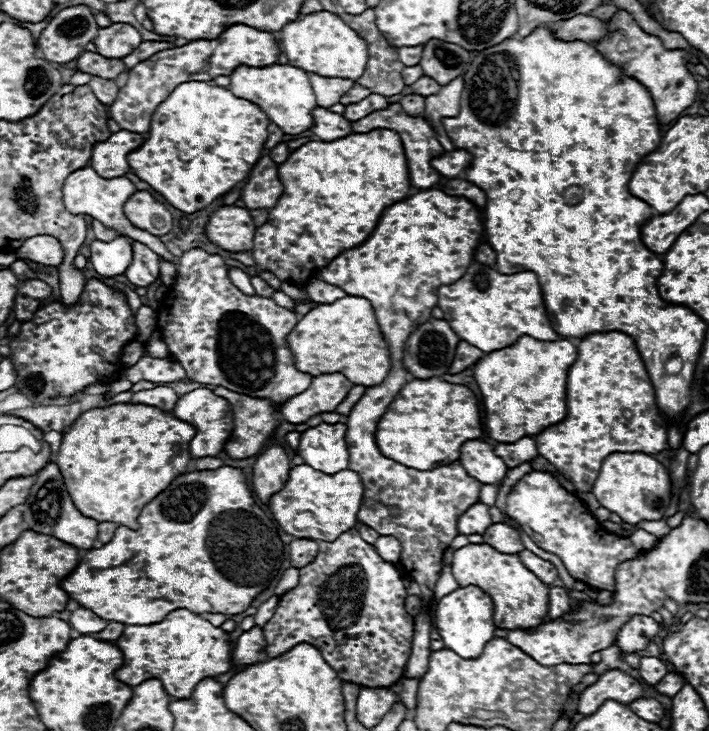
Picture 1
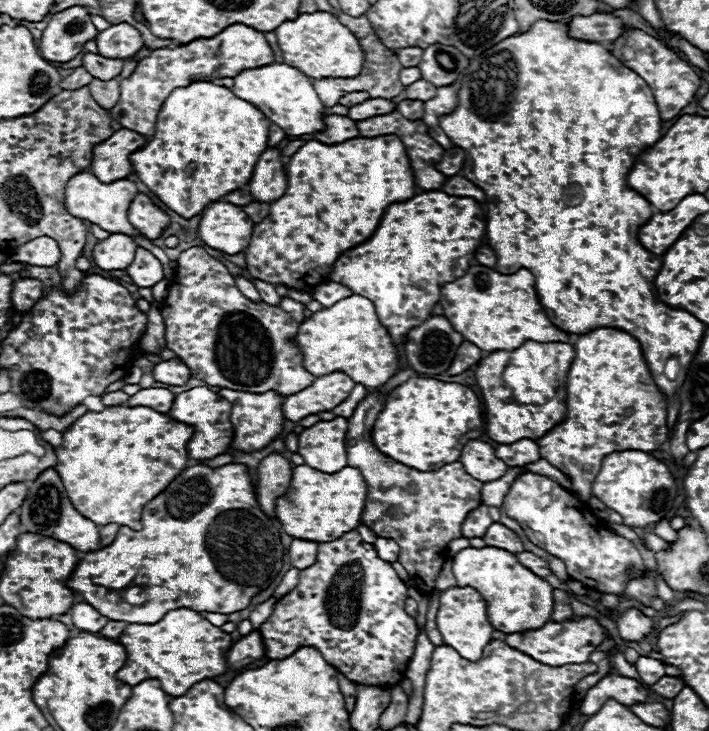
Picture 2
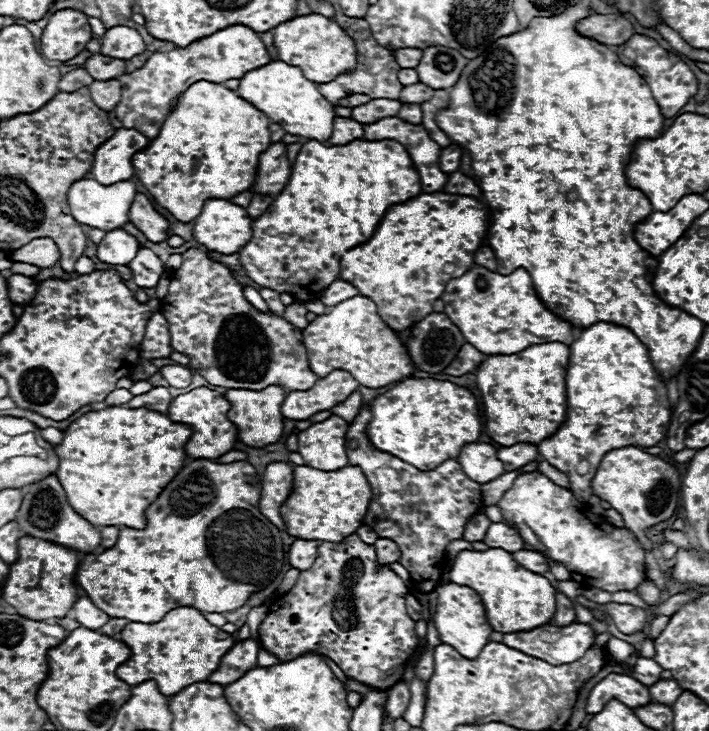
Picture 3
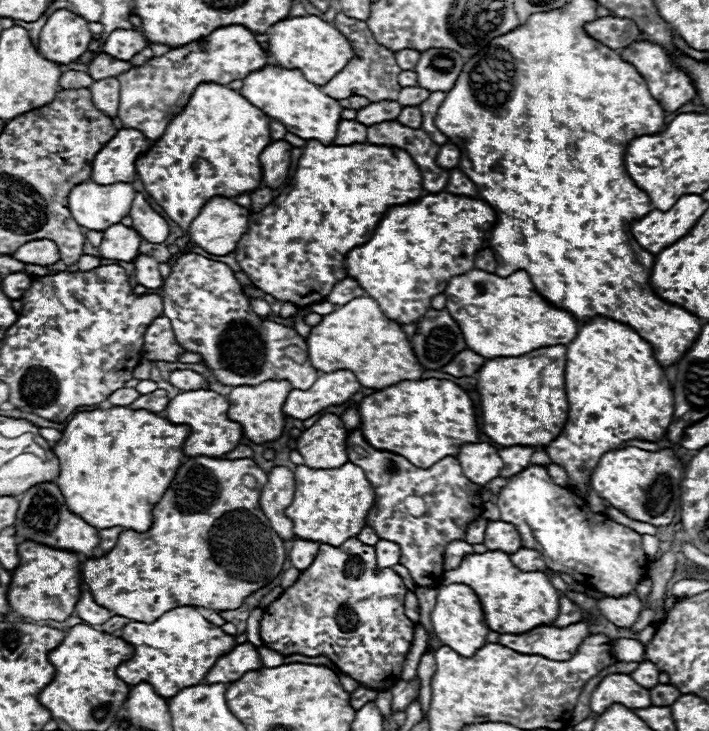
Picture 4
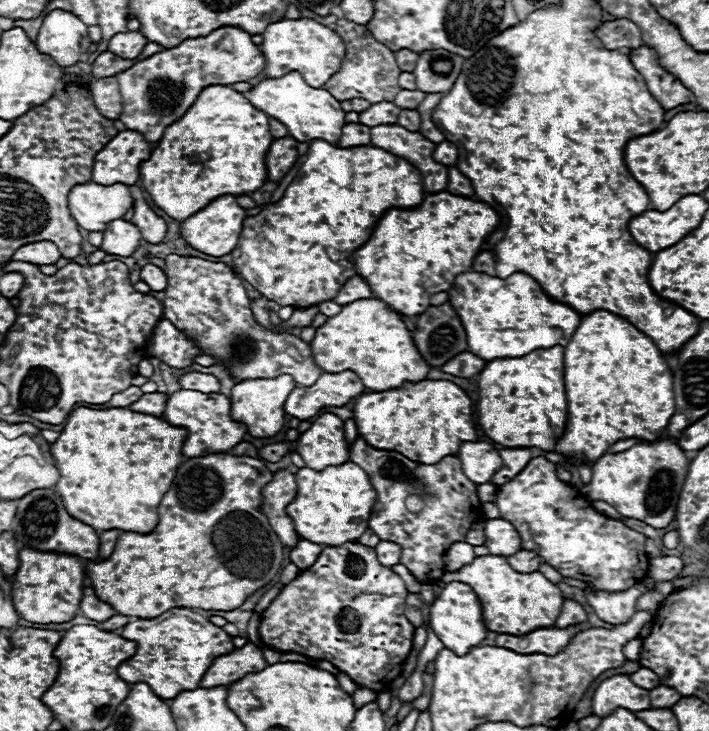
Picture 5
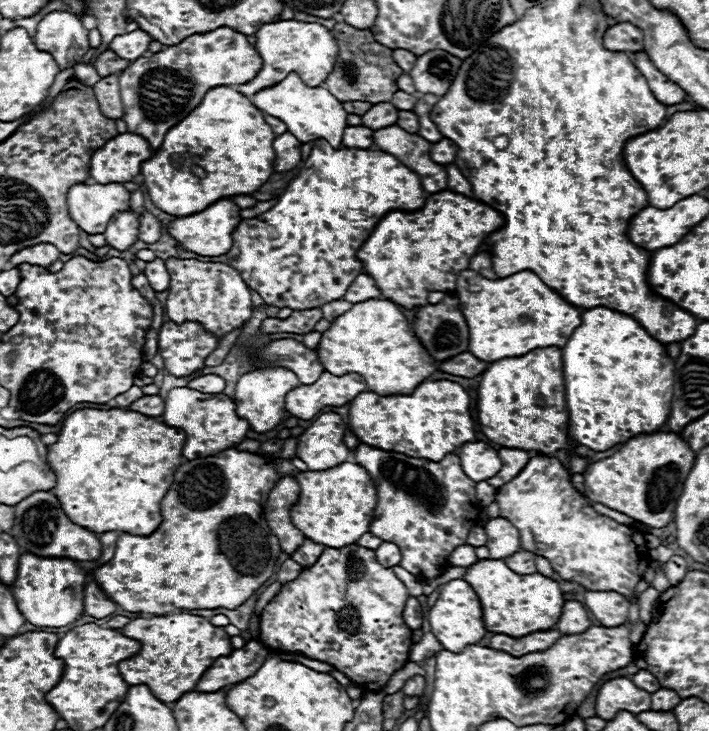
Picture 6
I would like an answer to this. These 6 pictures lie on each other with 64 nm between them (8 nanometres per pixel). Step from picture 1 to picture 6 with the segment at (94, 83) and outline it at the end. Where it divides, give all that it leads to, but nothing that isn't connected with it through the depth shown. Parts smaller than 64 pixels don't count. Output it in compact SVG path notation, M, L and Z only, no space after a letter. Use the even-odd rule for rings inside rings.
M106 76L100 78L94 86L92 86L100 112L104 112L104 116L108 118L120 118L122 112L122 102L120 102L120 90L118 90L118 76Z

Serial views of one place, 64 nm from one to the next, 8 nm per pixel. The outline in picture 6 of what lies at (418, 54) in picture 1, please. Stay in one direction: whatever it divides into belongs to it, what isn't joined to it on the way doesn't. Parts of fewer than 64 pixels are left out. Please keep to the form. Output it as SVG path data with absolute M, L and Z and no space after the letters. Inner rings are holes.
M394 50L394 60L396 64L404 70L404 72L410 72L414 68L414 62L416 62L416 54L408 52L408 50Z

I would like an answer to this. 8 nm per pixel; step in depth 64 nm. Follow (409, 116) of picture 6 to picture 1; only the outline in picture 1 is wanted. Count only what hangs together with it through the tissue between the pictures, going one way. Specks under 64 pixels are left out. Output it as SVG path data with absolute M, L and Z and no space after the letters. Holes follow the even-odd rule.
M406 94L400 104L410 116L420 116L424 112L424 98L420 94Z

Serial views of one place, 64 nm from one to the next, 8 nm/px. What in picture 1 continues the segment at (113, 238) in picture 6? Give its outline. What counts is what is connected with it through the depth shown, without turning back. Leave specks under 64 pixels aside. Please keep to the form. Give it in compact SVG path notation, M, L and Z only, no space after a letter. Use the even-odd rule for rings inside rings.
M126 236L112 242L94 240L90 244L90 262L104 278L116 278L124 274L132 262L132 240Z

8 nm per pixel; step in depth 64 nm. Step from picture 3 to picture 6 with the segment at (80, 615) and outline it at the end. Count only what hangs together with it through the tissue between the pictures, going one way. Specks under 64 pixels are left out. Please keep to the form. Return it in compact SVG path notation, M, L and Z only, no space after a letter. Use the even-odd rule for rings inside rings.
M86 584L86 588L84 588L84 614L100 620L100 618L114 614L116 610L118 610L118 606L104 596L104 592L100 590L98 584Z

